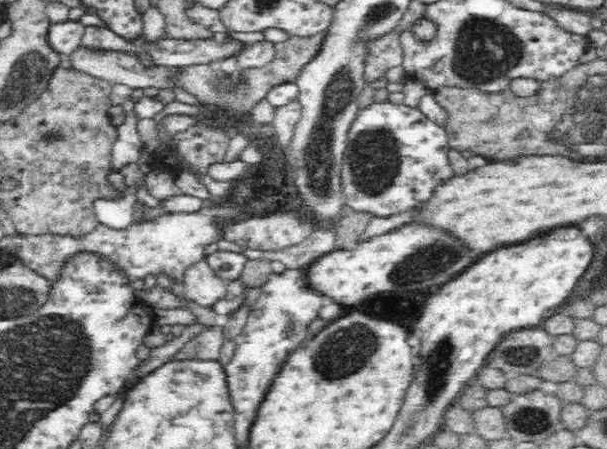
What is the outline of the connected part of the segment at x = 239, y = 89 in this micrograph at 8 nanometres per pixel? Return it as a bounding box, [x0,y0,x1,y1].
[70,33,325,114]

